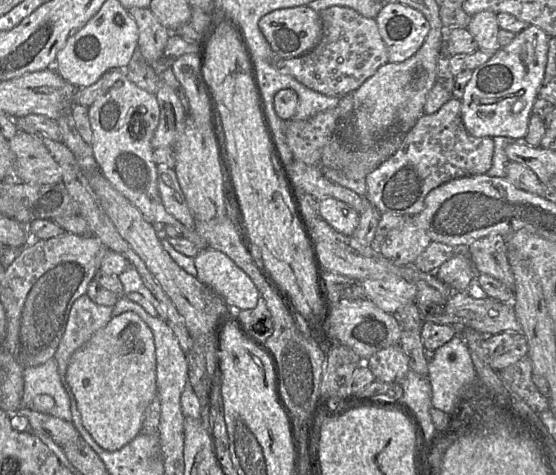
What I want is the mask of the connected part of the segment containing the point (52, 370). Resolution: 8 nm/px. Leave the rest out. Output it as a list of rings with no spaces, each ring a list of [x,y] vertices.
[[[54,357],[42,365],[24,368],[23,378],[22,402],[25,406],[33,408],[33,399],[36,396],[50,395],[55,401],[55,406],[49,414],[72,422],[70,399],[61,382]]]

